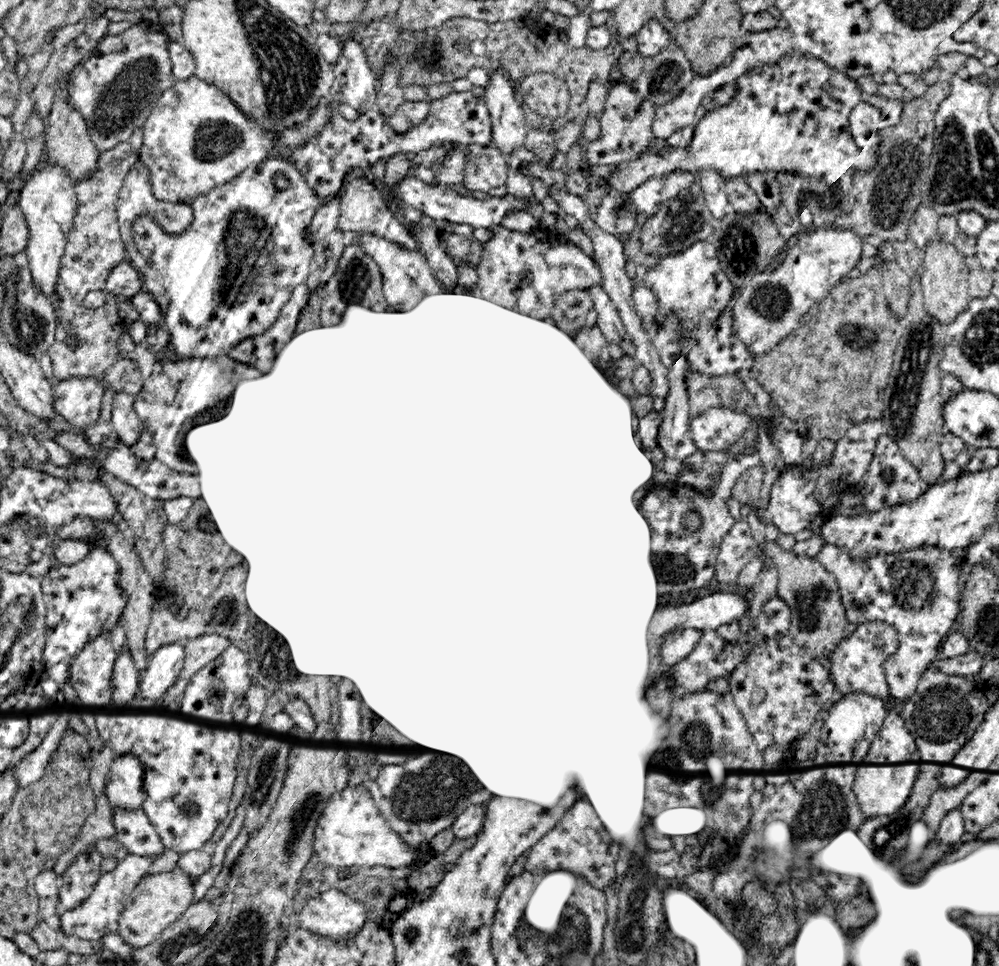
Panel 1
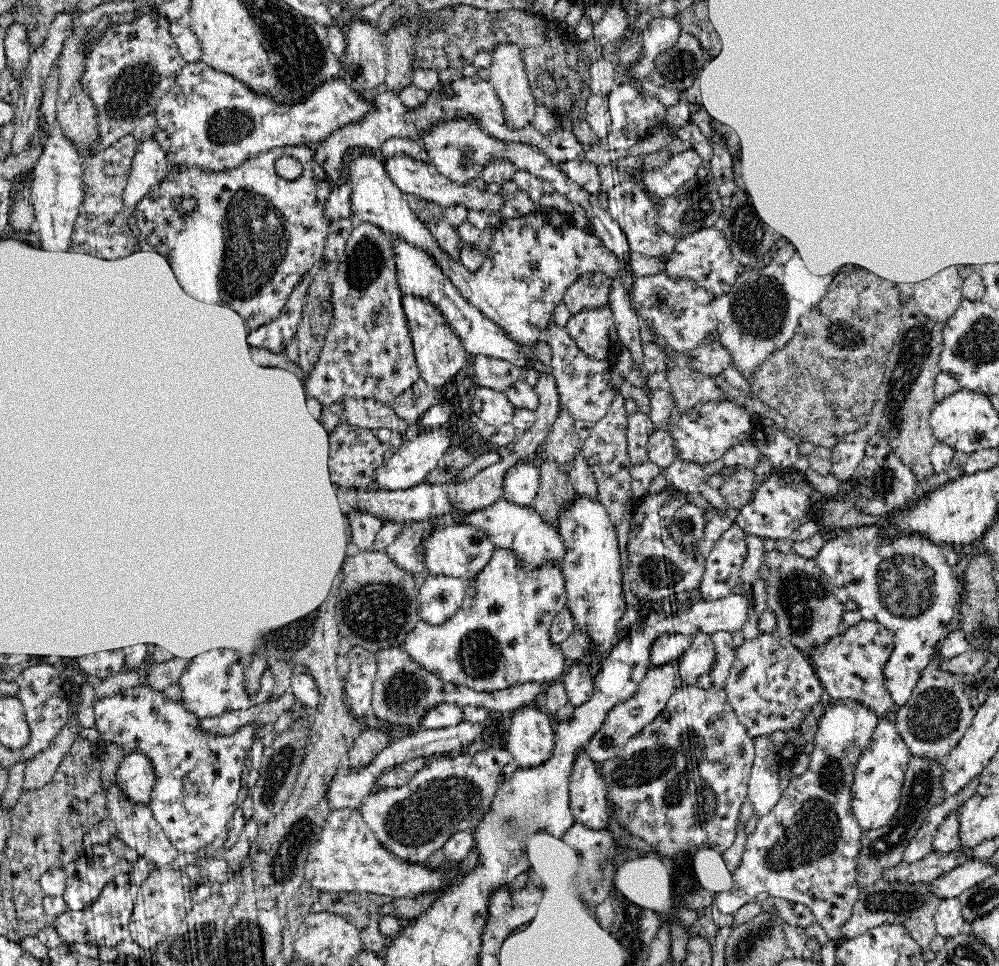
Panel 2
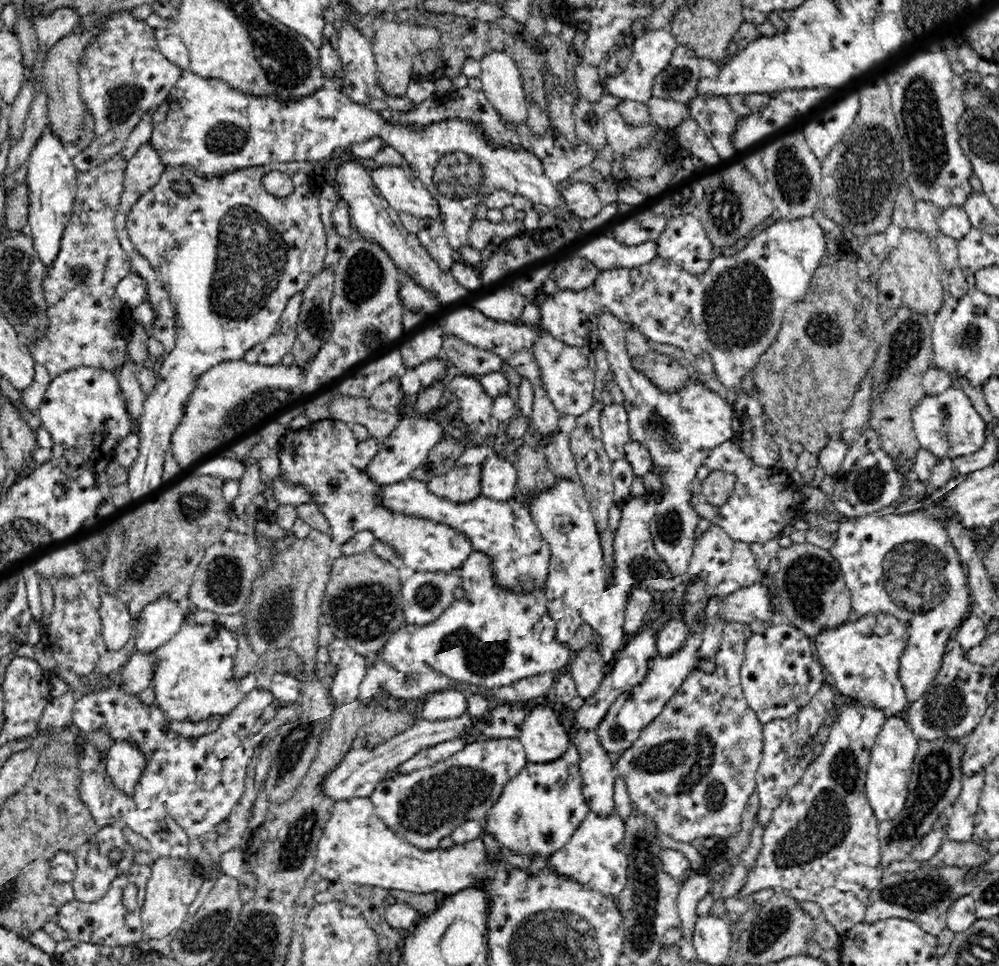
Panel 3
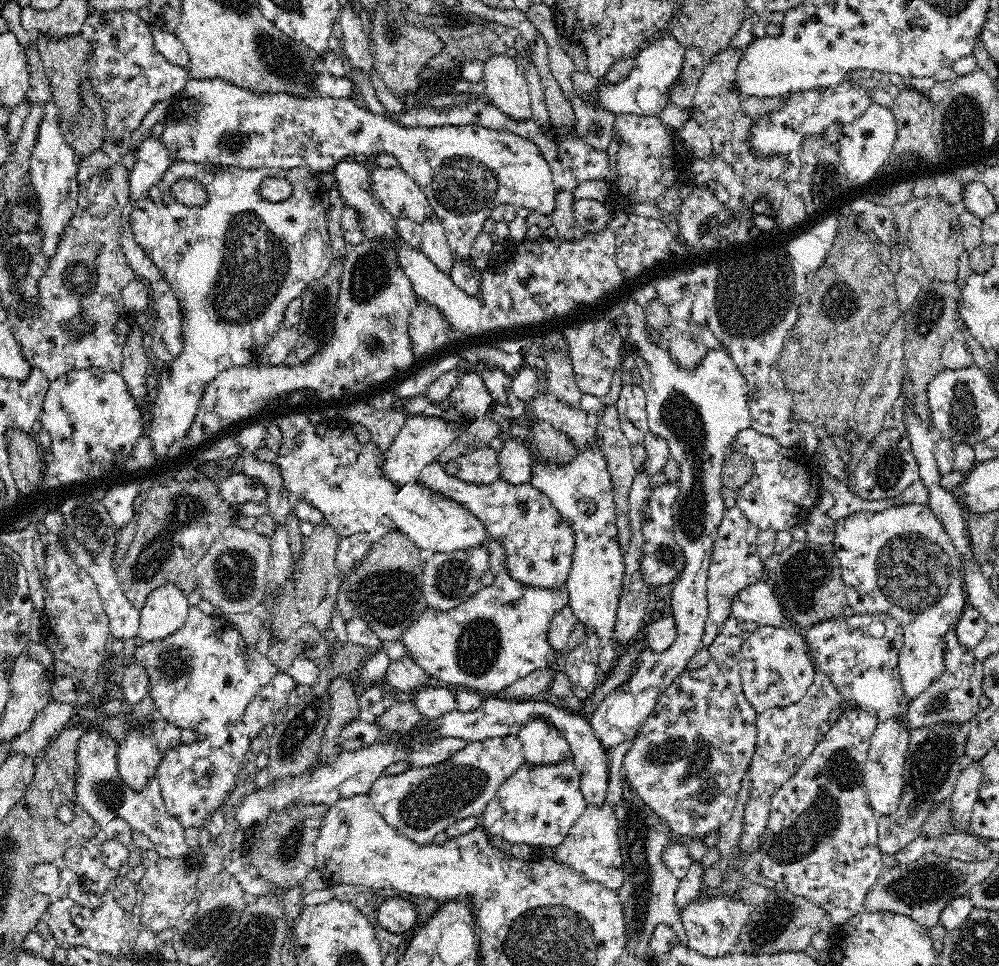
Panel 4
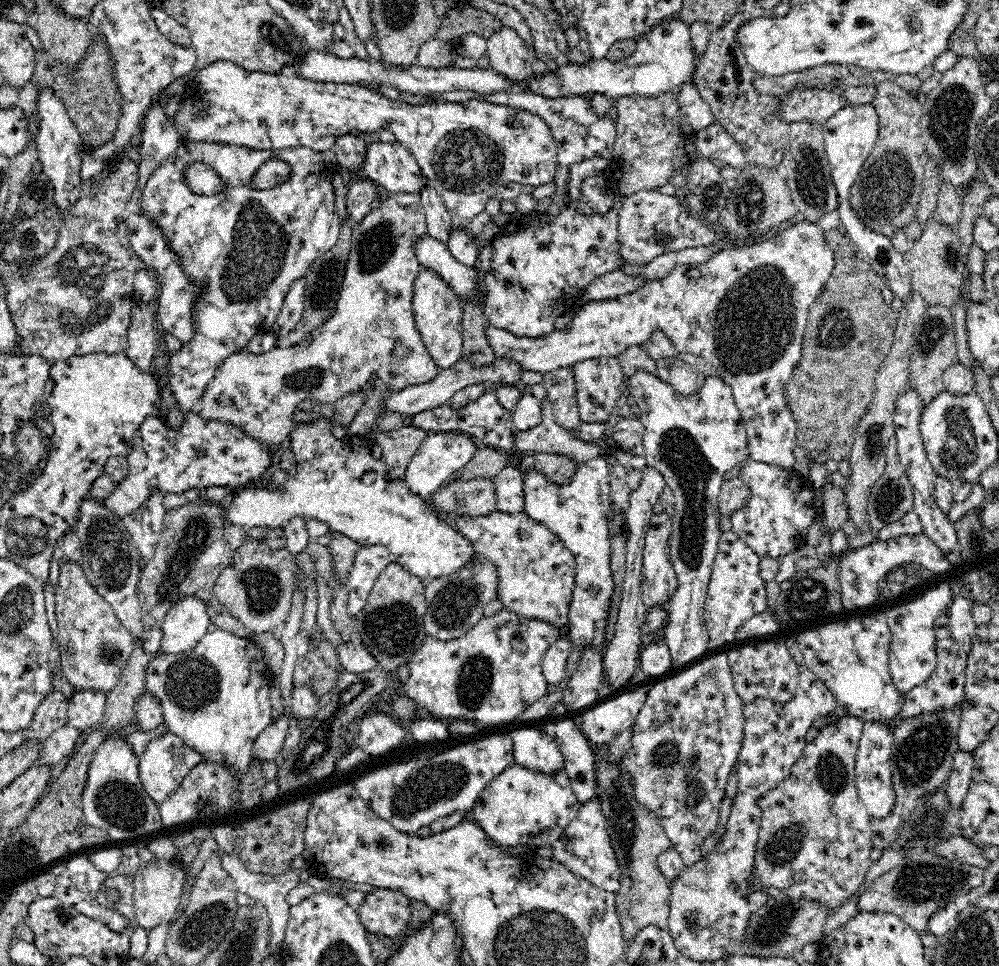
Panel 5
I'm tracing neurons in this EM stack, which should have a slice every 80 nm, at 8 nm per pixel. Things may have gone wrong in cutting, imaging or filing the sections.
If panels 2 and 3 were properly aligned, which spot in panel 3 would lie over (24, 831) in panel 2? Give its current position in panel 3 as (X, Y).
(7, 829)

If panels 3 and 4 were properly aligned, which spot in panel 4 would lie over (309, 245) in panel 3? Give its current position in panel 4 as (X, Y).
(312, 250)

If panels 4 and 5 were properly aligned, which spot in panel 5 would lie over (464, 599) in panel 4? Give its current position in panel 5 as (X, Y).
(462, 628)

